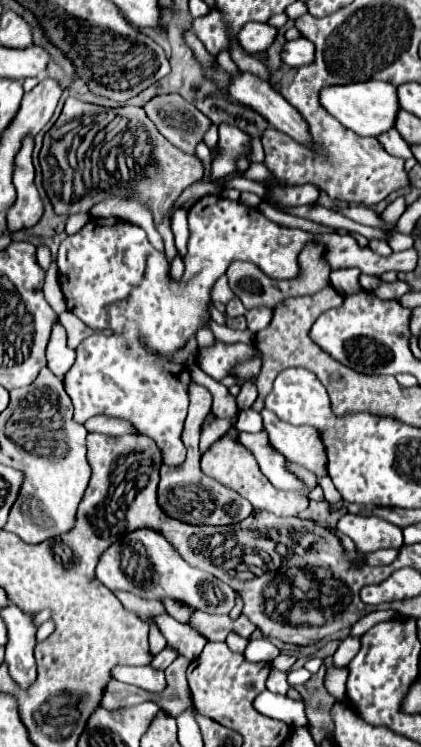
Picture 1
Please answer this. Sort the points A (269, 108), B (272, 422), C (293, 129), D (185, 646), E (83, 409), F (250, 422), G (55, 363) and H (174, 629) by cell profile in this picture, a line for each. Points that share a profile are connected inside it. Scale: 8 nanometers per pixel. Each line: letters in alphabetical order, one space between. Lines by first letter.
A C
B
D H
E
F
G

